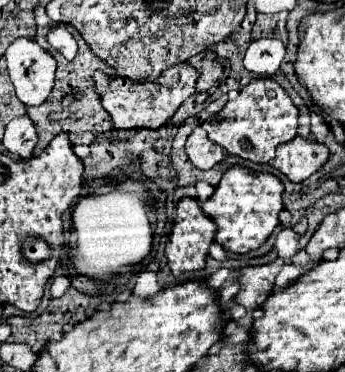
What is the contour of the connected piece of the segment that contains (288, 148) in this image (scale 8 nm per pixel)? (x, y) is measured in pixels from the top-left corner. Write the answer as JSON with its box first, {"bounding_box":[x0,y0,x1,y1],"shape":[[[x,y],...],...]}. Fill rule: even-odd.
{"bounding_box":[269,138,329,182],"shape":[[[293,138],[277,148],[275,160],[269,164],[283,172],[291,182],[303,182],[315,174],[329,158],[329,150],[323,144],[309,142],[305,138]]]}

